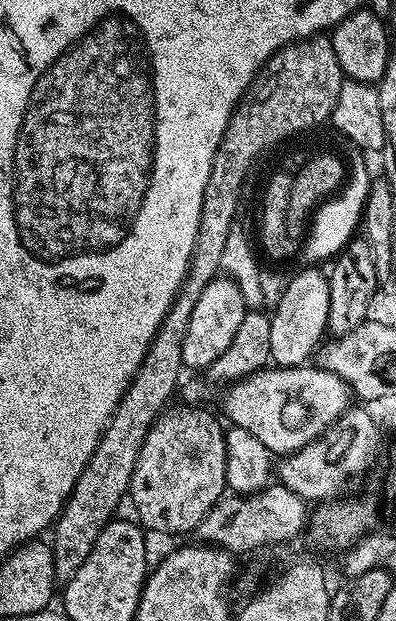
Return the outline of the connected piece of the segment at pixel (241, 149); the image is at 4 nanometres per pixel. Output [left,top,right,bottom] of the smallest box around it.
[51,33,342,584]

